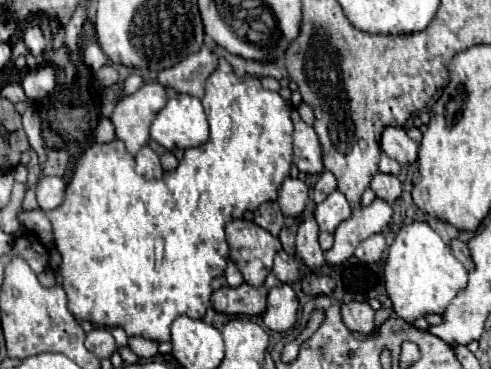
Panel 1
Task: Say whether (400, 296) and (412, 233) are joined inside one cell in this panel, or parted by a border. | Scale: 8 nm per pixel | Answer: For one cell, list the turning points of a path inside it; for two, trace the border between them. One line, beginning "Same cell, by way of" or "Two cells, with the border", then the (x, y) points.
Same cell, by way of (410, 265)

